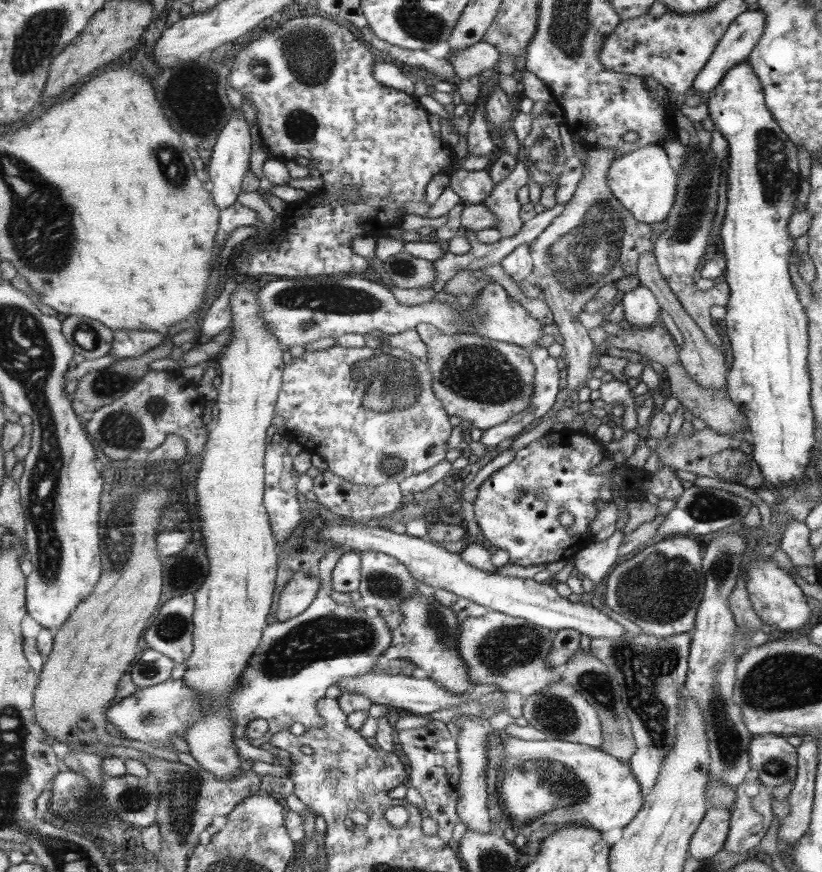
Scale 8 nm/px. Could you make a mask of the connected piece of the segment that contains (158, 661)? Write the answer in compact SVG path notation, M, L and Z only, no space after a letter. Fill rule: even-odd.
M146 648L141 658L130 669L130 676L132 682L135 682L140 689L143 689L168 681L172 676L174 666L174 660L168 655Z

